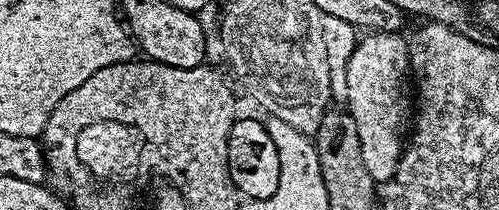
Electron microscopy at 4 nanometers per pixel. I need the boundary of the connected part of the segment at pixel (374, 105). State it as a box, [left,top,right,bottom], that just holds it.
[344,30,412,184]

